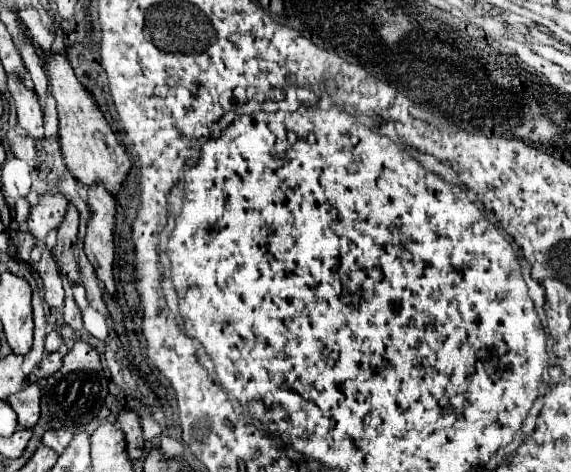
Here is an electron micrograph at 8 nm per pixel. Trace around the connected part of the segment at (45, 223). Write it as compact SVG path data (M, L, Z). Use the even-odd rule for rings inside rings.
M45 193L31 209L31 215L27 219L29 235L33 235L37 241L45 241L49 231L55 231L61 227L67 207L69 207L69 201L61 193Z

